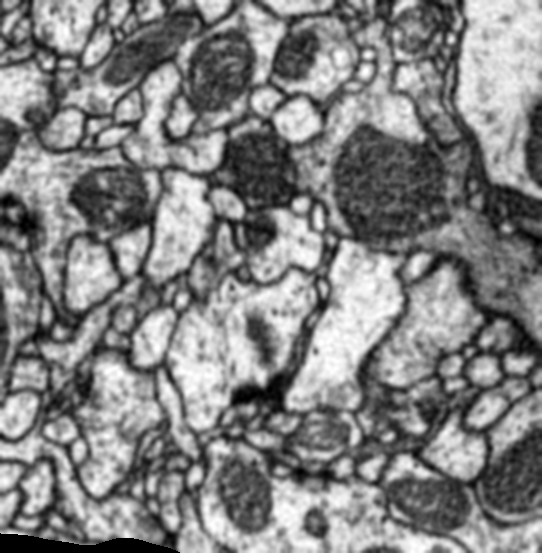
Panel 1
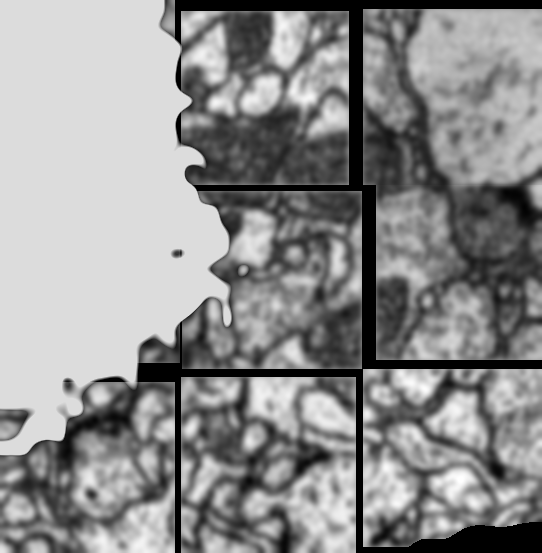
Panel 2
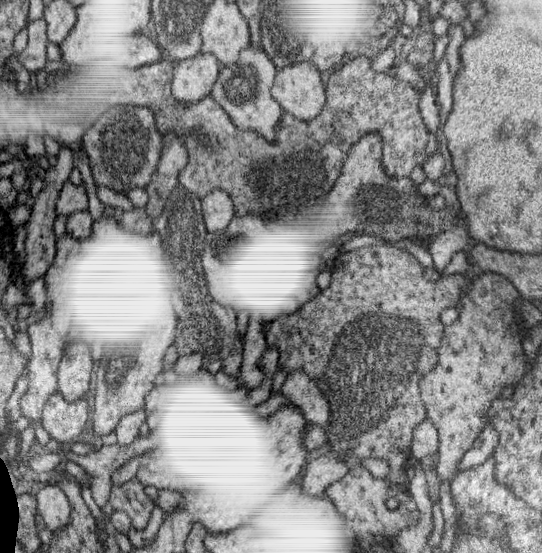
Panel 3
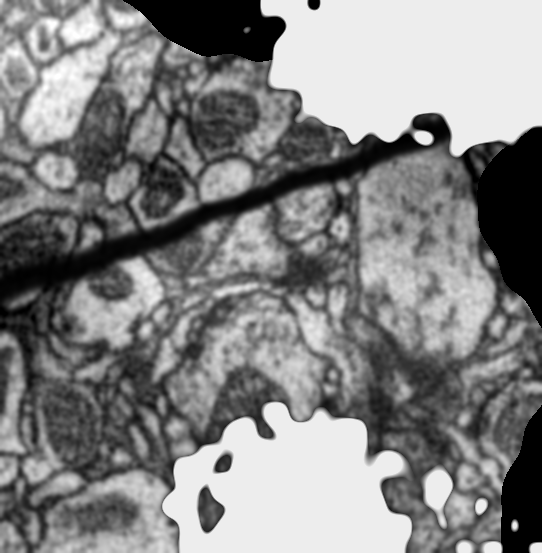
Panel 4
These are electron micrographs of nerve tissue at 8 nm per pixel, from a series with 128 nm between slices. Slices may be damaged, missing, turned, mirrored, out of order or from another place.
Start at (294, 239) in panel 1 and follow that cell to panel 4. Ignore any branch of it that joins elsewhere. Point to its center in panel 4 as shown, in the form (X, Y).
(111, 298)

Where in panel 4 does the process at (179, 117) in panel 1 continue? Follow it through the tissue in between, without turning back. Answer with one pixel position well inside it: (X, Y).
(118, 184)

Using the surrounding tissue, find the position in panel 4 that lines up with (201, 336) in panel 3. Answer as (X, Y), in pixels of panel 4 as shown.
(77, 367)

